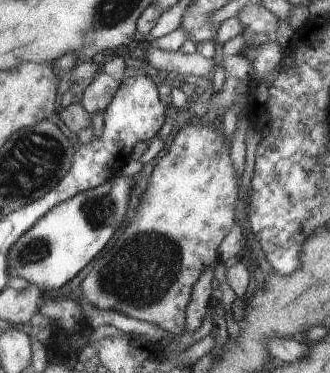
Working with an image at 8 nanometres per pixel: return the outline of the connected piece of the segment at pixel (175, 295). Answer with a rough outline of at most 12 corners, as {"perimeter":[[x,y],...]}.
{"perimeter":[[221,130],[173,137],[78,301],[185,331],[238,201]]}

